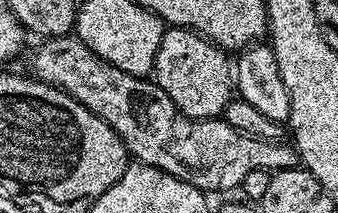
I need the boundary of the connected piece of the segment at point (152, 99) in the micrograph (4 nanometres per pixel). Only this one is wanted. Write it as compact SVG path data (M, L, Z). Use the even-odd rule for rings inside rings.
M76 36L48 38L39 43L30 58L29 73L39 82L58 86L100 116L120 136L129 157L141 165L160 168L203 192L237 191L248 172L292 170L299 165L298 152L289 141L253 138L232 128L221 117L189 118L178 111L157 82L120 72L108 60L100 60Z

